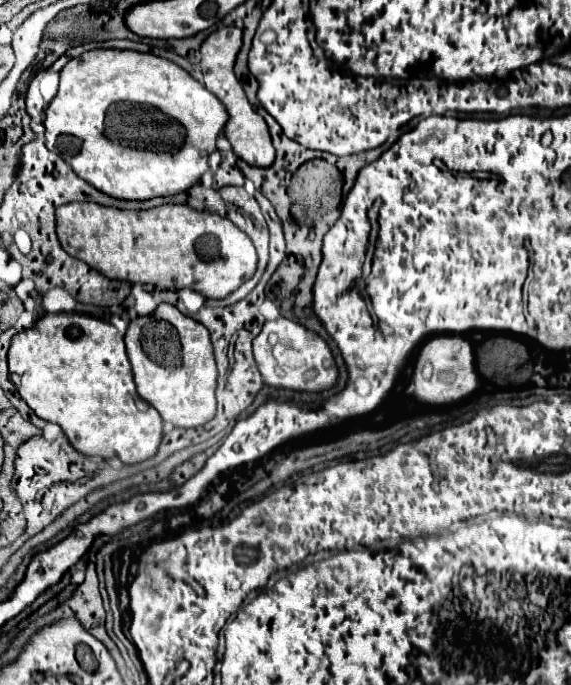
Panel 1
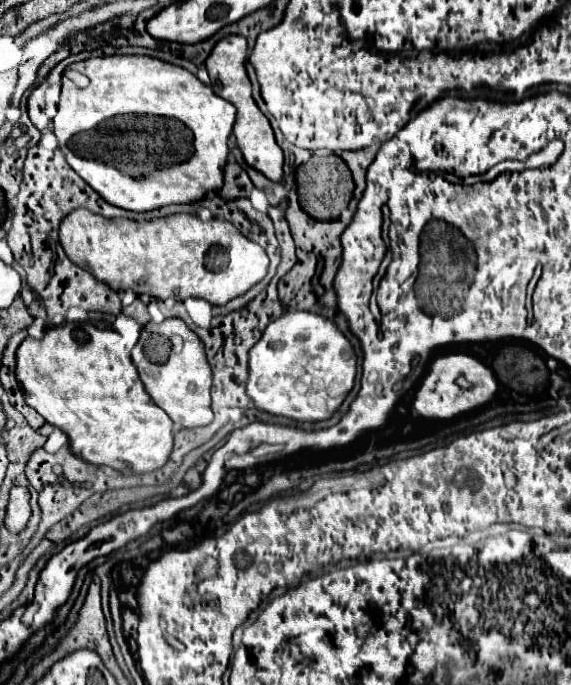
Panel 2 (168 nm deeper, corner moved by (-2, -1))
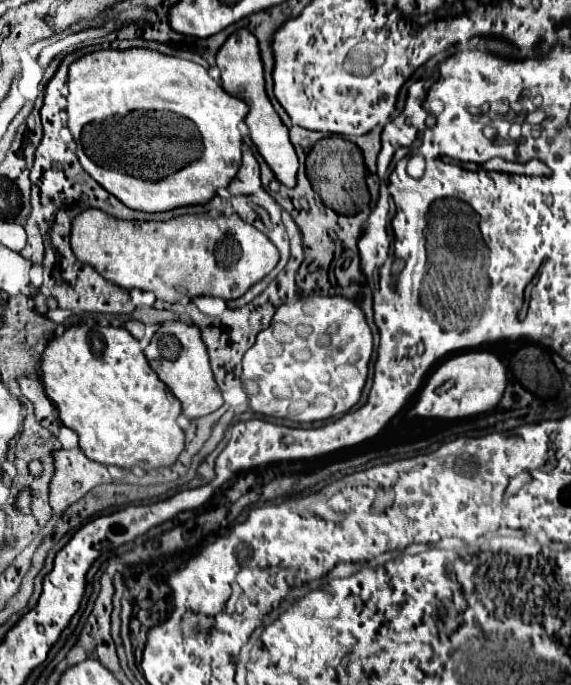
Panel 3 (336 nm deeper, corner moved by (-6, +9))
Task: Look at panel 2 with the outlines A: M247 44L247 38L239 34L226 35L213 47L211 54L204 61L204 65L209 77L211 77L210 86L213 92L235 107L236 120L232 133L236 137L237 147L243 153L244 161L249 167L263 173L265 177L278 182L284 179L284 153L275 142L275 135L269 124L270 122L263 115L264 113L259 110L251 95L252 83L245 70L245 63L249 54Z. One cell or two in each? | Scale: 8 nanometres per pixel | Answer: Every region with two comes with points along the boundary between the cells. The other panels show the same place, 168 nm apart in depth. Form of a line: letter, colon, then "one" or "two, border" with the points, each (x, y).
A: one

